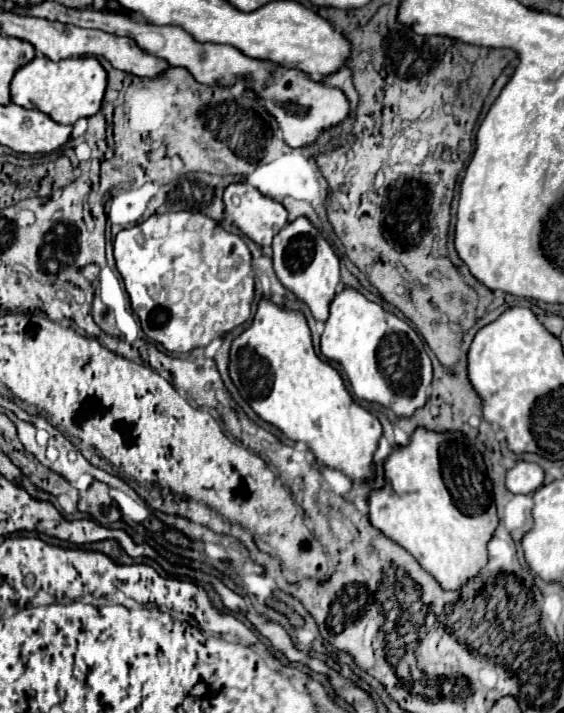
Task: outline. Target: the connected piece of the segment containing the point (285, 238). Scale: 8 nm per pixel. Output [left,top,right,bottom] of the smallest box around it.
[271,218,339,322]

